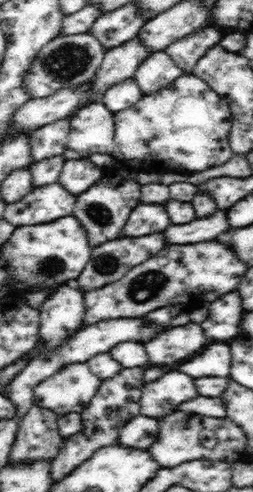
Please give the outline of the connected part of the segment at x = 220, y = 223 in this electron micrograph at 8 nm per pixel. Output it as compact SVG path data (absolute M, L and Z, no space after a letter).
M218 213L212 221L210 219L194 219L192 223L186 225L170 225L164 231L164 237L168 243L176 243L176 245L186 245L186 243L200 243L200 241L208 241L208 239L216 239L216 236L222 231L226 231L224 227L226 219L224 213Z

